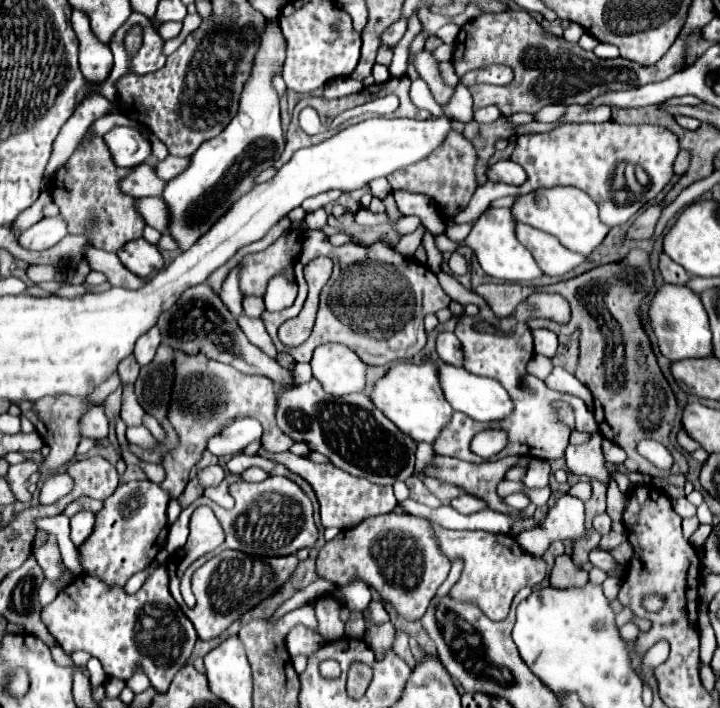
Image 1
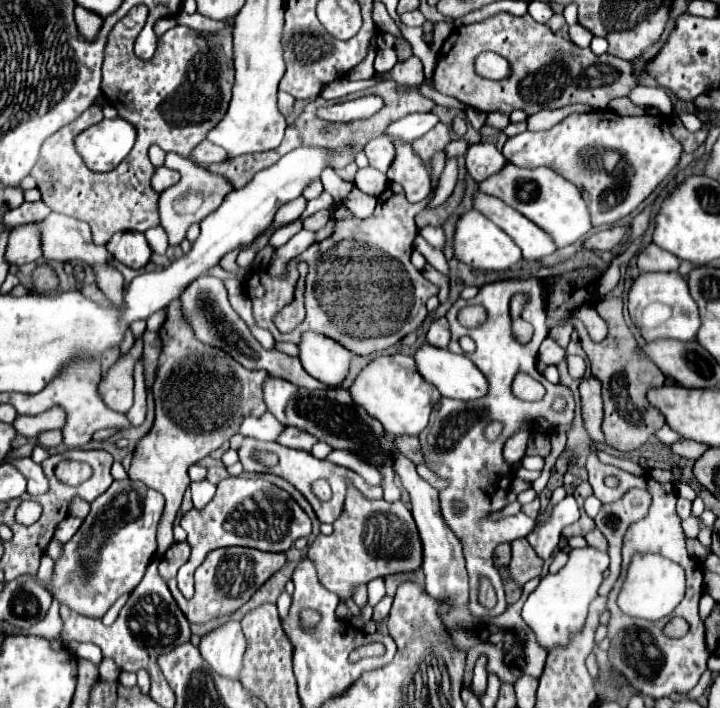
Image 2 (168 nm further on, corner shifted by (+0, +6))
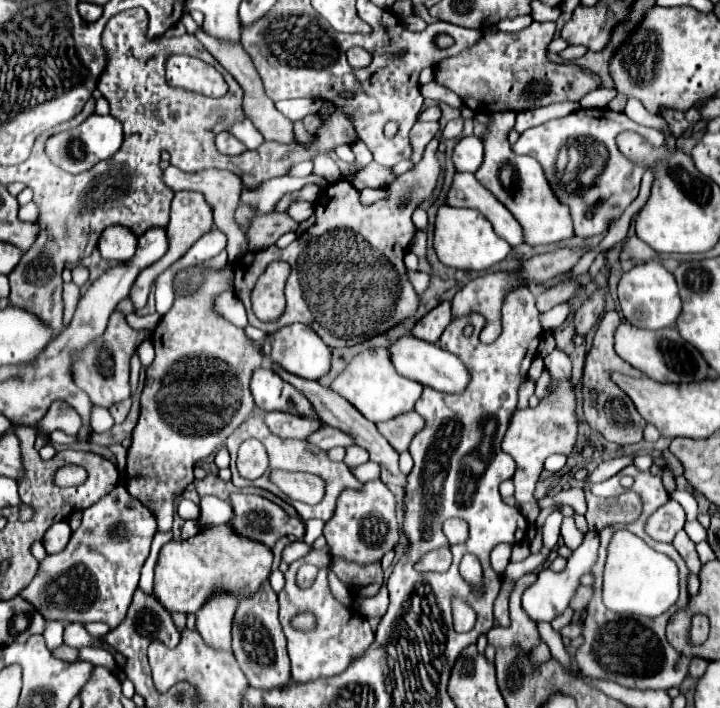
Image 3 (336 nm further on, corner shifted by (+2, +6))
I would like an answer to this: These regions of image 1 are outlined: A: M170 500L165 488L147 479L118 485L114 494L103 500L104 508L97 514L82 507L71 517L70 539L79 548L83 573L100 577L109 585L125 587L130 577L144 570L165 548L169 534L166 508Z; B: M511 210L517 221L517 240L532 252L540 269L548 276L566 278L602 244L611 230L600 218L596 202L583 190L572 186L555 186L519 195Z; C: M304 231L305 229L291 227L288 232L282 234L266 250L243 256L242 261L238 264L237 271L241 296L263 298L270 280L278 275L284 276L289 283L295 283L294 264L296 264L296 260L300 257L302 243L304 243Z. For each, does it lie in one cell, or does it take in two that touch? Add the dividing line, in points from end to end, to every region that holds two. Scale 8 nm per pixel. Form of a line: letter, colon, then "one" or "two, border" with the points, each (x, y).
A: two, border (96, 514), (93, 530), (80, 548)
B: two, border (517, 222), (522, 221), (542, 229), (553, 235), (571, 251), (581, 253), (585, 257)
C: one

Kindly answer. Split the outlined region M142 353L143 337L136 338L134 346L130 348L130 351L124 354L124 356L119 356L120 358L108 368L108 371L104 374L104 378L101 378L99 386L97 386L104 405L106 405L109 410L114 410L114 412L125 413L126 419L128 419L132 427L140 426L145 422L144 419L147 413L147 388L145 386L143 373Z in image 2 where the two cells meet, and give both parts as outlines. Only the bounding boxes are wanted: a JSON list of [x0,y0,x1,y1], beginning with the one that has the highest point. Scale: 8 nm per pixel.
[[97,337,143,413],[125,358,147,427]]

